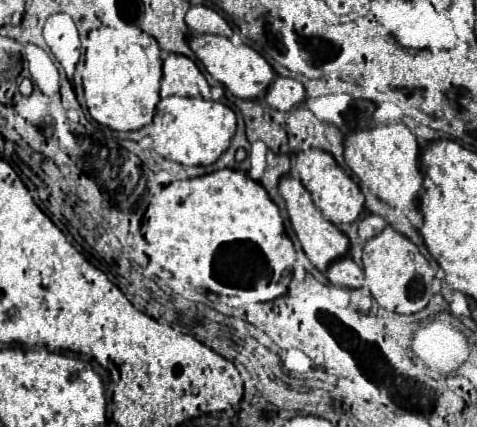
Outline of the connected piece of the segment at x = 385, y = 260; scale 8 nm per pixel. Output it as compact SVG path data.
M390 225L384 231L376 233L372 239L364 241L362 247L362 269L364 269L364 287L370 289L372 297L388 311L394 313L416 313L426 307L430 299L430 283L434 277L434 267L410 243L404 235L394 231Z

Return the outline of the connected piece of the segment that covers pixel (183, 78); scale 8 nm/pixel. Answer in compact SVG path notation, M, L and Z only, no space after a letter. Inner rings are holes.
M168 53L168 57L162 61L160 95L192 95L208 99L210 87L190 57Z

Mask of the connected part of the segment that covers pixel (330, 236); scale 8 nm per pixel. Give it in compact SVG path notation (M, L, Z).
M284 173L278 181L278 193L280 197L284 199L286 203L286 209L288 209L288 217L290 217L290 223L292 223L292 229L300 241L300 247L302 251L306 253L306 257L320 269L320 271L326 271L326 265L342 255L346 249L348 249L348 239L328 221L320 215L320 211L316 209L312 197L308 195L308 191L304 189L304 185L300 183L300 179L292 177L290 173Z

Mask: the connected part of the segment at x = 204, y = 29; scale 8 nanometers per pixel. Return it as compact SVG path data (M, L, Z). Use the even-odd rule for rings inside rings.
M194 5L186 13L186 23L196 33L218 33L224 37L230 37L233 29L221 12L206 5Z

